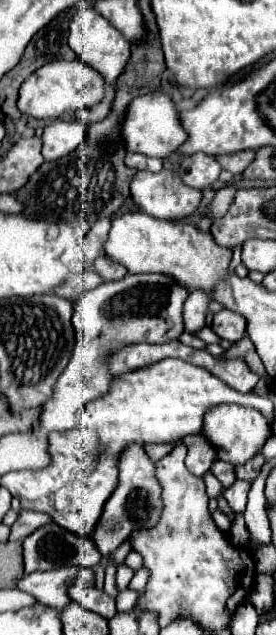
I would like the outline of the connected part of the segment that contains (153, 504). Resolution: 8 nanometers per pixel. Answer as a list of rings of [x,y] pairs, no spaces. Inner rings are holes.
[[[139,444],[127,446],[119,458],[119,486],[105,504],[103,516],[95,530],[95,544],[103,556],[121,546],[131,532],[153,528],[161,518],[161,484],[155,478],[155,464]]]

